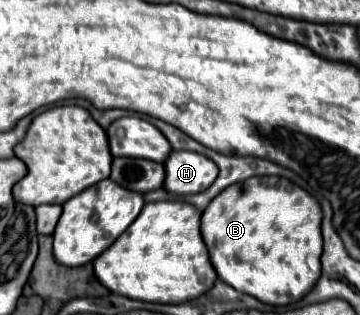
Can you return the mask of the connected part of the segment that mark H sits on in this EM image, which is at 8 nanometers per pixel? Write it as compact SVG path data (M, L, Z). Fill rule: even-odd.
M171 152L163 162L165 184L163 188L171 194L199 194L207 190L217 178L217 166L213 160L197 152Z

